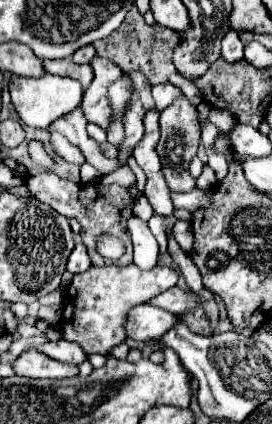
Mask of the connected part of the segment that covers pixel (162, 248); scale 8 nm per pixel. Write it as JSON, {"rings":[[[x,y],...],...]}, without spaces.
{"rings":[[[155,213],[148,221],[150,231],[154,234],[158,242],[160,254],[166,253],[167,251],[167,237],[165,232],[168,228],[173,227],[176,221],[177,219],[174,215],[169,217],[161,217]]]}

